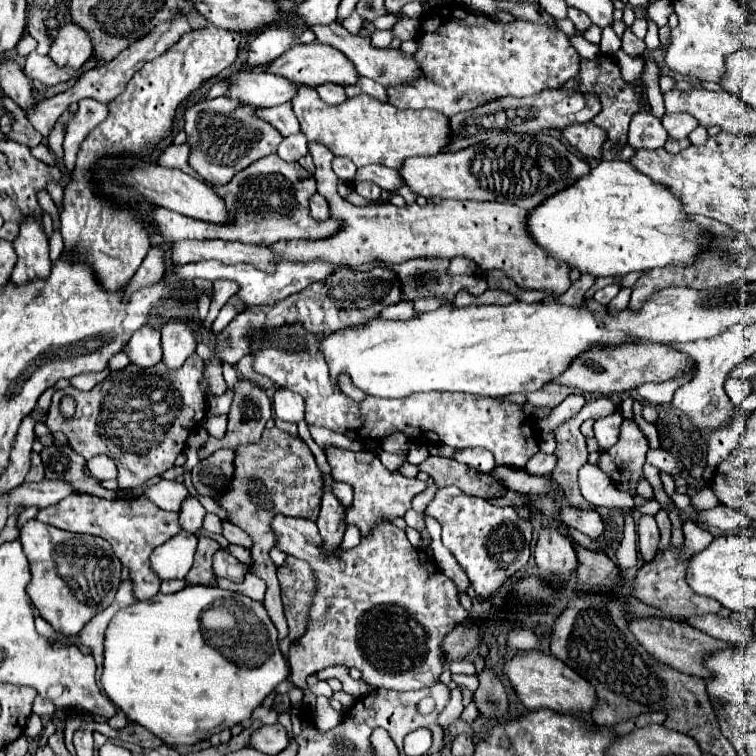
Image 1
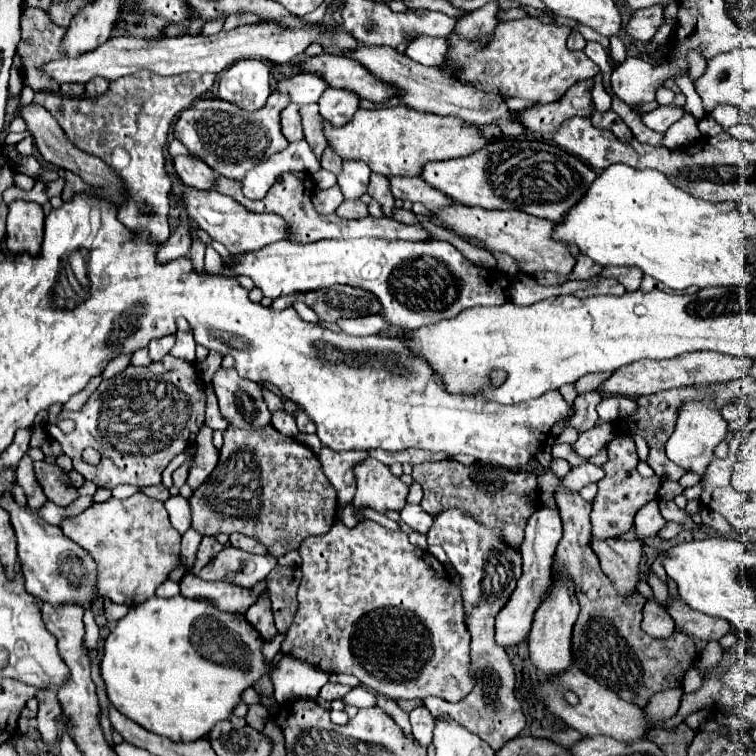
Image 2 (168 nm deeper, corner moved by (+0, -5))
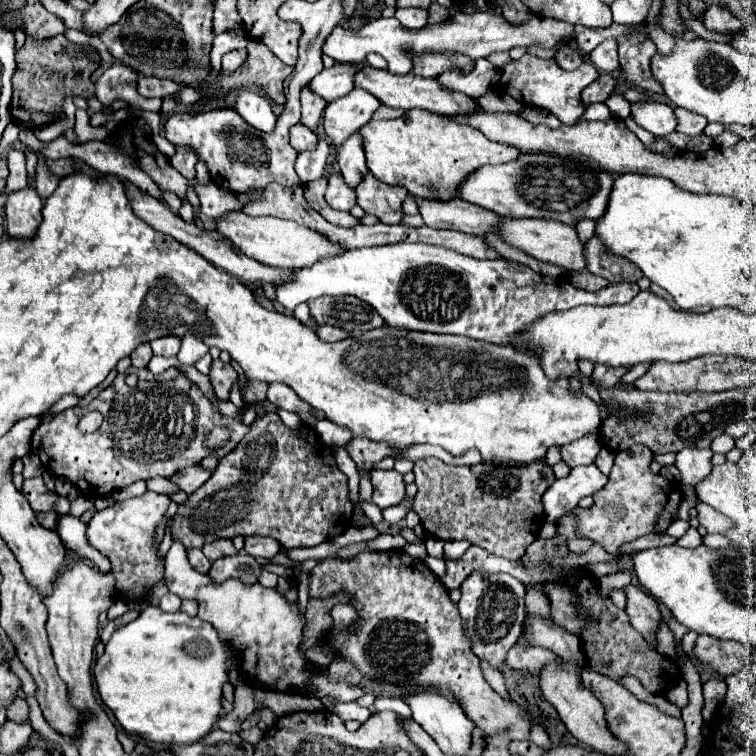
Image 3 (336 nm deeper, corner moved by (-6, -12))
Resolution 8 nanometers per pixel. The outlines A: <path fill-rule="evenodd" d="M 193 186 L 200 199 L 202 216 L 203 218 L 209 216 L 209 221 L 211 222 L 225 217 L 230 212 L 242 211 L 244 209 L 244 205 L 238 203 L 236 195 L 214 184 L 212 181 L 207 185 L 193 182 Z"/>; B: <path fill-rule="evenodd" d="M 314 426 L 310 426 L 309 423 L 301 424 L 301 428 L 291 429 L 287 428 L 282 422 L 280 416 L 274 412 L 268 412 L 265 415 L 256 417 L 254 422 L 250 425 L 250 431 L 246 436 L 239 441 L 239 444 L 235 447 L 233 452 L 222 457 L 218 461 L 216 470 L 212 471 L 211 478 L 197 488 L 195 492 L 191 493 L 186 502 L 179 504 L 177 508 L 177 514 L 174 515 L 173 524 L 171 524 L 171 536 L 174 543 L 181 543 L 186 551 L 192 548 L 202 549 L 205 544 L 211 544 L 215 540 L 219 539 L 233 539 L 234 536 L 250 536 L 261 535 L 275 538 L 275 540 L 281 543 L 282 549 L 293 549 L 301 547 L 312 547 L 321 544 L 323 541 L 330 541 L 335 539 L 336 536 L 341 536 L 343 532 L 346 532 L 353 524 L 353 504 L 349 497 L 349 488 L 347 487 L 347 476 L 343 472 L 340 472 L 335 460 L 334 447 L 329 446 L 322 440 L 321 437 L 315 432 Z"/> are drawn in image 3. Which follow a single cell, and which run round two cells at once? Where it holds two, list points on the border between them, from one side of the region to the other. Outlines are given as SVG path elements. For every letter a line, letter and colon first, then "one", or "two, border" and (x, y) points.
A: one
B: one

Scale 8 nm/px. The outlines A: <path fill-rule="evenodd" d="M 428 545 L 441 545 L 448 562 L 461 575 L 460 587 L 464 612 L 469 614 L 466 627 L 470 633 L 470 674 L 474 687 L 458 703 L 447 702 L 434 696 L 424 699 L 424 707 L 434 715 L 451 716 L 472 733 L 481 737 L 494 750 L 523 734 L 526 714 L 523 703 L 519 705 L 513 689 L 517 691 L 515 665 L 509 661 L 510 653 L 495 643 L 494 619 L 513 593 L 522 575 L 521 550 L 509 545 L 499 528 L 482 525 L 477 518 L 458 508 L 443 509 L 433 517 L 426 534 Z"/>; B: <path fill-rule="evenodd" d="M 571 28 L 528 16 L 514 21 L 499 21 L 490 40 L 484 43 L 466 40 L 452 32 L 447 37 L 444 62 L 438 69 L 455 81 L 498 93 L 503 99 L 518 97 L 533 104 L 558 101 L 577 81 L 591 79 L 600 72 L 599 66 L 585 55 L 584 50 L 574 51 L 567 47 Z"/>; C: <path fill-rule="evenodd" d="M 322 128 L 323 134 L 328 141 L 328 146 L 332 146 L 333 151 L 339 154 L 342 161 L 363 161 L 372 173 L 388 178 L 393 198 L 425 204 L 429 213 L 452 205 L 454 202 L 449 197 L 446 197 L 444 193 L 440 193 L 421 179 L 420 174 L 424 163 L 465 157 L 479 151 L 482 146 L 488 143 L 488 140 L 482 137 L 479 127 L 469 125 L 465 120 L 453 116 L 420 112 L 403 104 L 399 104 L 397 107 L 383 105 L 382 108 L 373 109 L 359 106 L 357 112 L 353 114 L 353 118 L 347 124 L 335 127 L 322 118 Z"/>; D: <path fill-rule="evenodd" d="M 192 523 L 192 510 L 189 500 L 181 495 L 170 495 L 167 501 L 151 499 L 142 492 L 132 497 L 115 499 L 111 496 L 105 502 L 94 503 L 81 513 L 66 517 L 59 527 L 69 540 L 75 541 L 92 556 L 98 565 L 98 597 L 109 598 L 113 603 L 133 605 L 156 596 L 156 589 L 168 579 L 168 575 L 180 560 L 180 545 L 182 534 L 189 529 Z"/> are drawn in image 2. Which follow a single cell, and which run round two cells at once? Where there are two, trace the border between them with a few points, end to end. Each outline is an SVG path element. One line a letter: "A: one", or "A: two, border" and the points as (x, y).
A: one
B: one
C: two, border (419, 176), (391, 175), (388, 178)
D: two, border (164, 502), (163, 506), (168, 515), (169, 523), (181, 534)

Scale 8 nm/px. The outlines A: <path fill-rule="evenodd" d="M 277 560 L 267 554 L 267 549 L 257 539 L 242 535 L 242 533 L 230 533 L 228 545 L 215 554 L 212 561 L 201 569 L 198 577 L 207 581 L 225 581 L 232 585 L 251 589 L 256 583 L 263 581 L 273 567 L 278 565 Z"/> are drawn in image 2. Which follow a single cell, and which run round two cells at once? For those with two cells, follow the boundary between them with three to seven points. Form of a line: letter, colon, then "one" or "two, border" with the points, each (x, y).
A: two, border (228, 545), (242, 548), (254, 554), (266, 554)

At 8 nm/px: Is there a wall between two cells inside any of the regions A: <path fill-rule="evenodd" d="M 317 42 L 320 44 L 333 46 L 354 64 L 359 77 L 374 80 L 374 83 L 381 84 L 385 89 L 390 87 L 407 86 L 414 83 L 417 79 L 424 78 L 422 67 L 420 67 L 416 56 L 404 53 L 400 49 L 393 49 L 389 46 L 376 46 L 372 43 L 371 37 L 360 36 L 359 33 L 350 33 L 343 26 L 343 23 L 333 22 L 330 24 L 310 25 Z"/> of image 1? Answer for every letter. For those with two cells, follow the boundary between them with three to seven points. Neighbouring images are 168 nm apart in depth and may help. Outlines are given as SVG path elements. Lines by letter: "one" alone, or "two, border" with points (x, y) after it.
A: one

